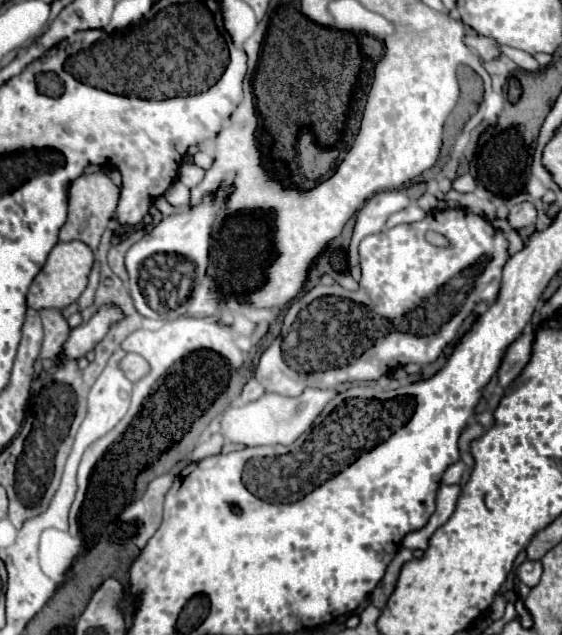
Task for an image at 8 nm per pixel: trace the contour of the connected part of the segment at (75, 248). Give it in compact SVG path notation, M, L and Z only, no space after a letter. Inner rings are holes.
M83 241L57 243L51 249L51 253L49 253L47 263L37 273L37 277L33 279L33 283L29 287L27 305L33 307L33 309L37 309L37 311L39 309L47 309L47 307L65 309L67 305L71 305L73 301L77 301L79 295L85 291L91 267L93 267L93 251Z

